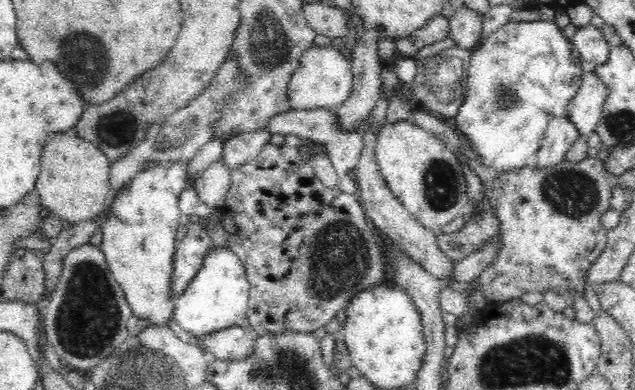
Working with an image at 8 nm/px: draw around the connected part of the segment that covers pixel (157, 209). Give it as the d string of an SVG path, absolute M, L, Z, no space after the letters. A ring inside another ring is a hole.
M175 164L171 168L152 167L150 171L143 172L118 199L112 203L110 216L101 232L103 241L102 250L108 259L108 265L114 277L118 280L125 295L127 304L137 316L152 327L169 328L170 322L176 322L176 303L178 297L175 292L176 270L176 228L179 224L181 212L179 209L179 196L186 186L186 165Z

